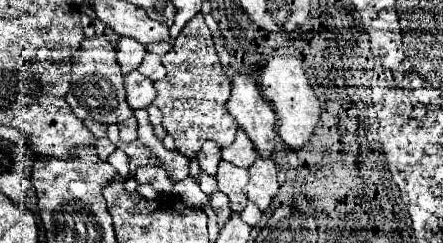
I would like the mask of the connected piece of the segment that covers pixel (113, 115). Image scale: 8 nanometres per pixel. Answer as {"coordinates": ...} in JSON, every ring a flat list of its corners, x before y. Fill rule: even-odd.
{"coordinates":[[94,36,82,40,78,52,72,56,72,78,70,78,70,92,66,96,72,112,78,118,92,118,102,124,118,124,130,118,134,112,130,110,124,94,122,72,116,62,116,50,104,36]]}

